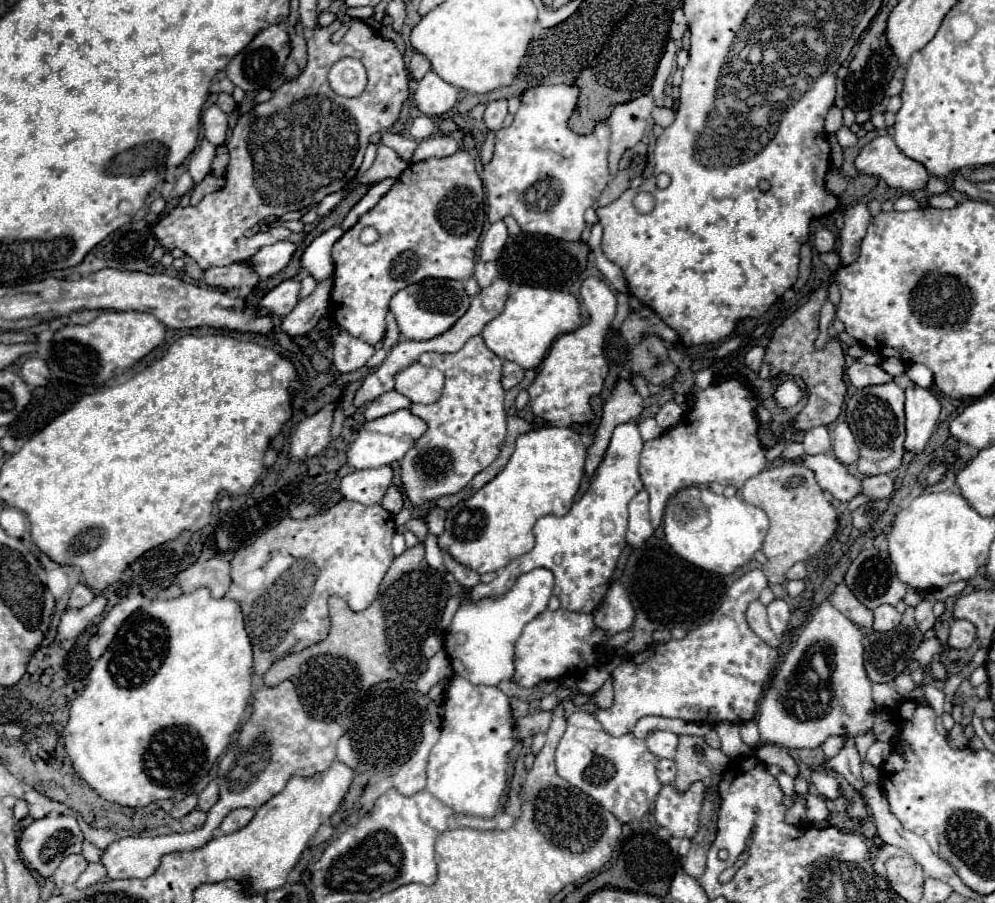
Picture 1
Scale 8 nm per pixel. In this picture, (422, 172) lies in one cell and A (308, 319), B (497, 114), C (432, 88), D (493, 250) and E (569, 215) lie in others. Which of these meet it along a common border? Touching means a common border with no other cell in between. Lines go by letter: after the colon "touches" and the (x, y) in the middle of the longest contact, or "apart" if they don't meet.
A: touches (329, 296)
B: apart
C: apart
D: touches (478, 243)
E: touches (484, 195)

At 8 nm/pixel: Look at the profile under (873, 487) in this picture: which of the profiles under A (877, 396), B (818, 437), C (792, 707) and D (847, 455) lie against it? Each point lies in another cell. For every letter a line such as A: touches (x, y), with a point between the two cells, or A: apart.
A: touches (874, 474)
B: apart
C: apart
D: apart

